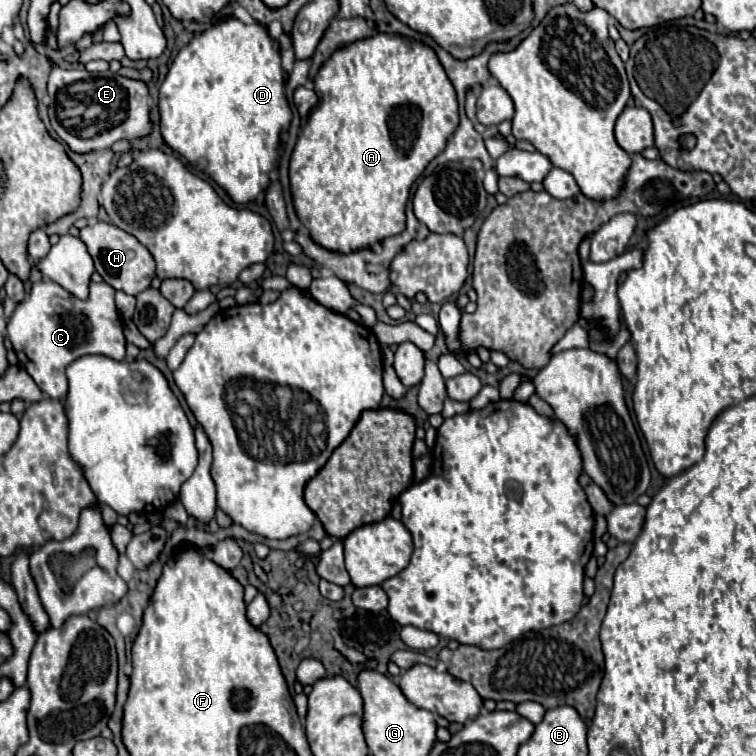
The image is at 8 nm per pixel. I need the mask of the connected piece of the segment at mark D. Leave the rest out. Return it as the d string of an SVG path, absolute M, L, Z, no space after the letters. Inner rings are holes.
M225 16L217 24L213 24L209 30L197 34L187 46L183 46L179 50L177 58L173 60L173 64L171 64L171 68L167 72L165 82L159 88L159 116L161 116L161 134L163 134L163 140L169 144L169 148L179 152L185 160L197 162L199 166L203 166L205 174L209 174L231 196L233 202L247 204L249 200L257 198L257 194L269 186L269 172L271 172L275 156L277 156L277 144L279 144L281 128L287 126L291 122L291 116L293 116L291 108L289 108L289 102L285 98L285 72L283 72L283 66L281 66L281 54L277 52L275 42L269 36L267 28L263 24L259 24L259 22L243 24L235 16Z

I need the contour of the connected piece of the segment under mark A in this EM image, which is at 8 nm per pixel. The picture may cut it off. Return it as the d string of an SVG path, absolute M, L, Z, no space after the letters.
M375 34L357 42L351 42L347 46L337 48L329 60L323 62L323 66L319 68L315 80L315 94L319 96L319 104L313 108L307 126L301 130L299 140L293 148L291 154L291 164L289 164L289 178L291 178L291 192L293 192L293 202L295 202L295 210L297 216L301 220L301 224L309 230L311 238L325 246L327 250L341 250L341 252L349 252L349 250L359 250L365 248L373 242L379 242L387 236L399 234L401 230L405 230L405 202L409 198L409 190L413 186L413 182L423 174L423 170L427 168L427 164L445 150L447 138L455 132L455 128L459 126L459 114L457 114L457 96L453 90L453 84L449 82L437 54L433 48L419 44L417 40L405 40L403 36L397 34Z

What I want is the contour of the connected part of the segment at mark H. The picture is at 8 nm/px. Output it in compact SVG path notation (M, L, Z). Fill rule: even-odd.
M95 222L95 224L87 224L85 228L81 228L79 240L87 246L87 252L91 254L91 258L95 262L95 270L115 290L137 296L139 292L143 292L151 286L151 280L155 278L153 256L133 234L121 230L119 226L115 226L111 222Z

